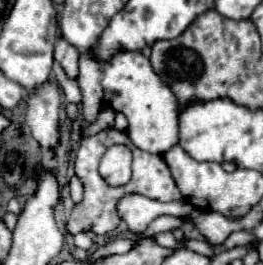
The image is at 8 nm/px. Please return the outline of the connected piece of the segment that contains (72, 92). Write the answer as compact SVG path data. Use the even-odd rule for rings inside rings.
M55 62L55 66L53 66L53 72L55 72L55 80L57 80L57 84L63 88L65 100L67 100L67 102L75 102L75 104L79 104L79 102L81 102L81 92L79 92L77 82L75 82L75 80L69 80L57 62Z

